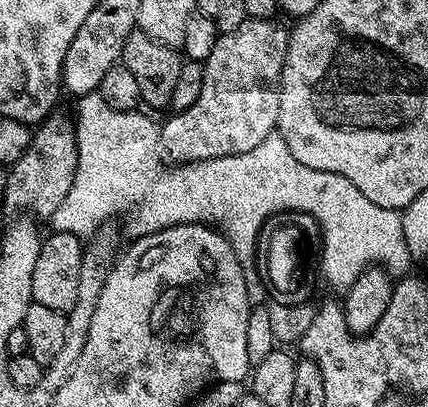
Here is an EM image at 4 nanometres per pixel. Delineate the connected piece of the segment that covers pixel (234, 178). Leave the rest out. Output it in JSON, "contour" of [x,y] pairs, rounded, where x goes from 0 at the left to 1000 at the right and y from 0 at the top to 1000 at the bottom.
{"contour":[[[234,226],[187,233],[175,287],[180,324],[180,410],[166,472],[129,511],[119,538],[121,563],[182,580],[215,580],[252,548],[271,526],[292,526],[311,516],[311,538],[301,565],[311,580],[350,575],[383,555],[425,555],[449,545],[495,550],[514,563],[540,600],[558,649],[568,658],[568,688],[577,698],[577,727],[584,744],[610,747],[621,740],[619,700],[600,673],[600,575],[614,560],[621,536],[668,516],[696,516],[722,526],[750,560],[750,658],[748,671],[790,717],[804,717],[862,654],[888,654],[918,678],[946,678],[958,671],[960,627],[951,590],[942,580],[942,541],[930,518],[914,511],[886,511],[867,501],[820,442],[783,423],[745,423],[745,413],[717,413],[680,383],[680,364],[657,342],[657,332],[633,327],[610,354],[582,373],[556,381],[512,383],[509,391],[479,391],[463,398],[407,405],[393,418],[381,396],[376,322],[369,302],[346,290],[346,278],[320,270],[271,270],[241,246]]]}

